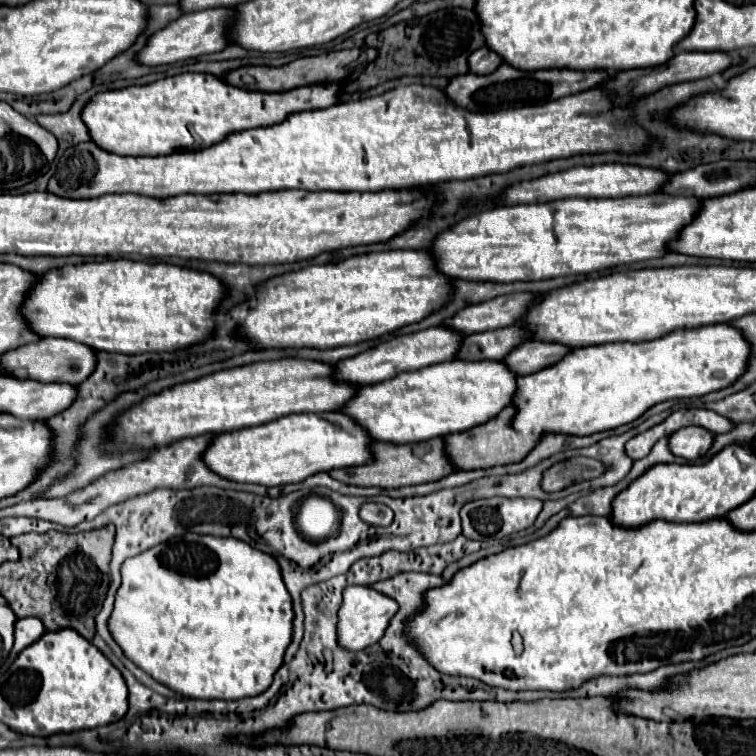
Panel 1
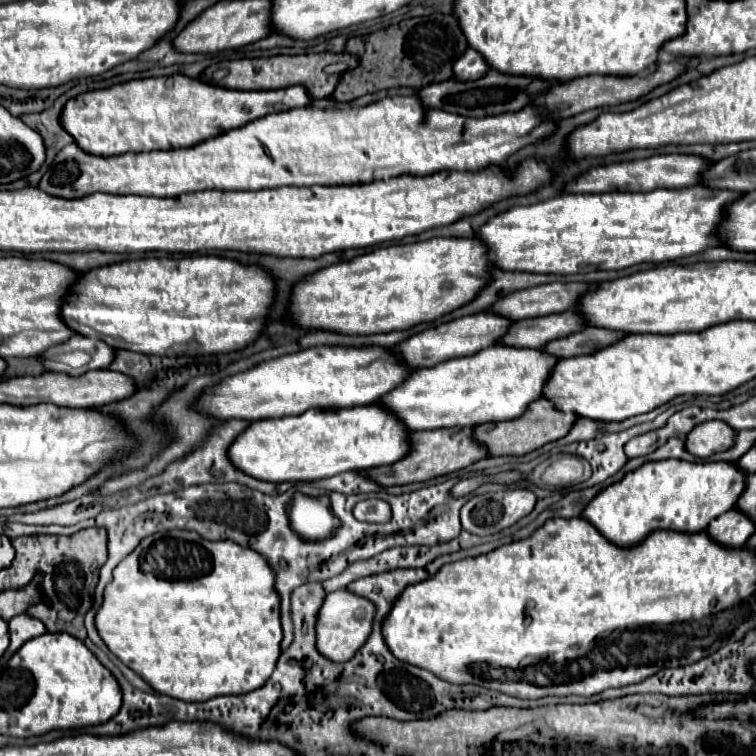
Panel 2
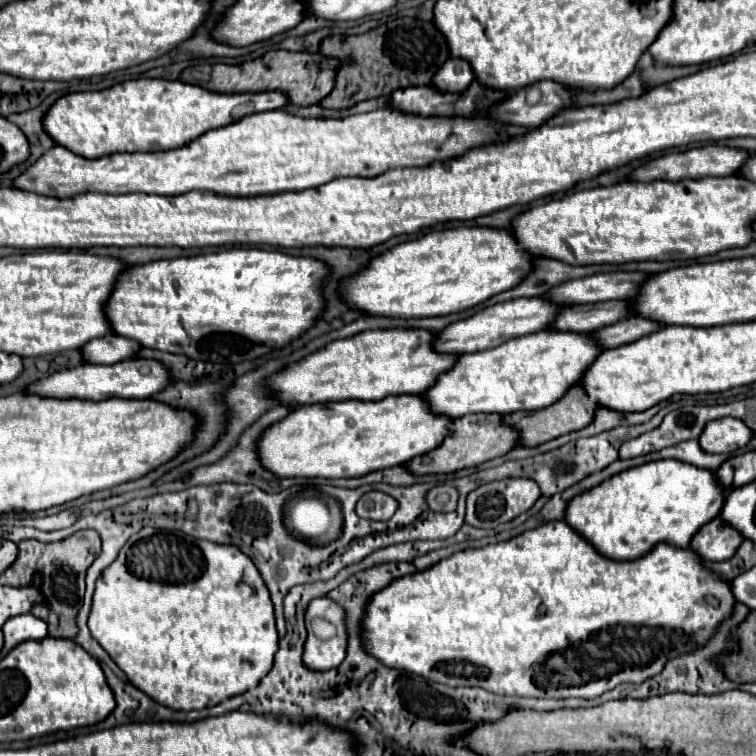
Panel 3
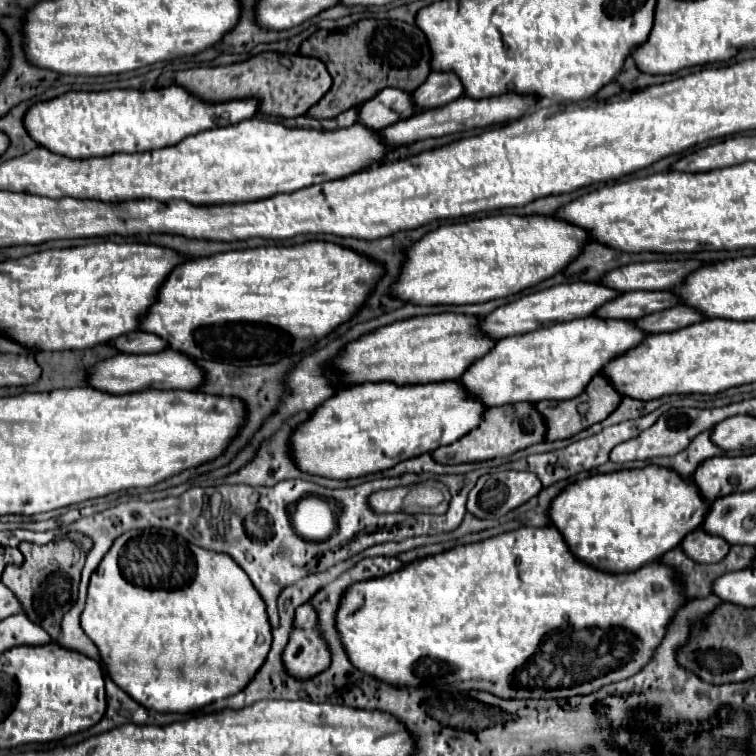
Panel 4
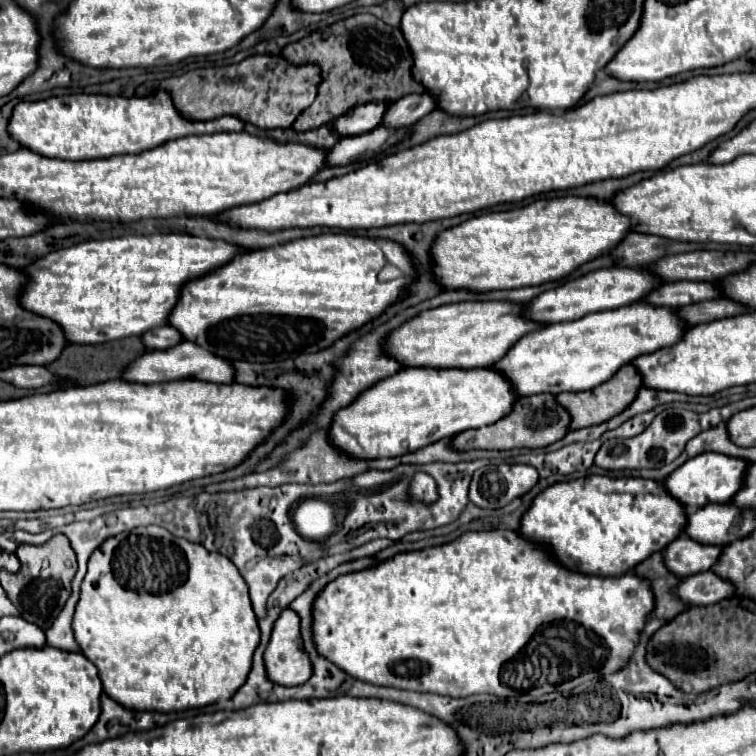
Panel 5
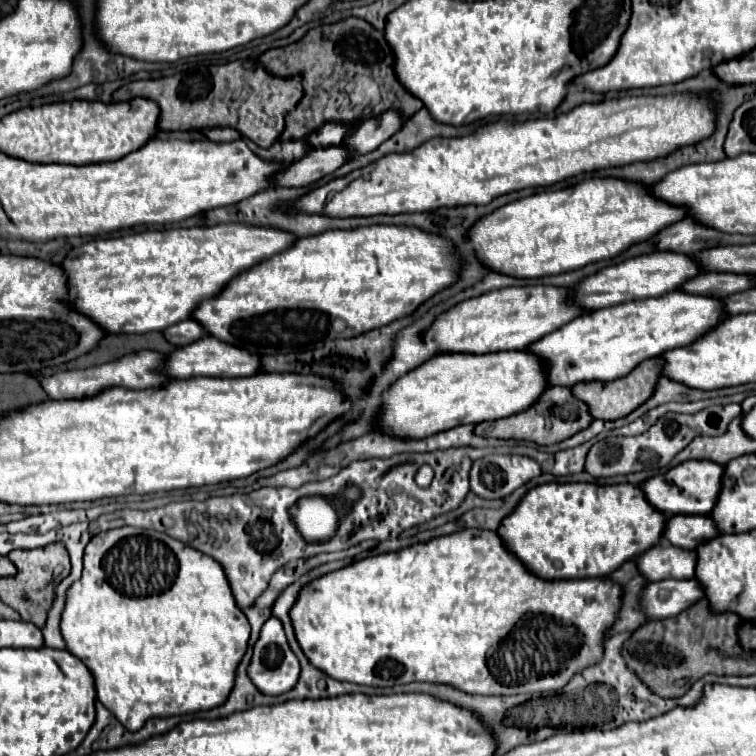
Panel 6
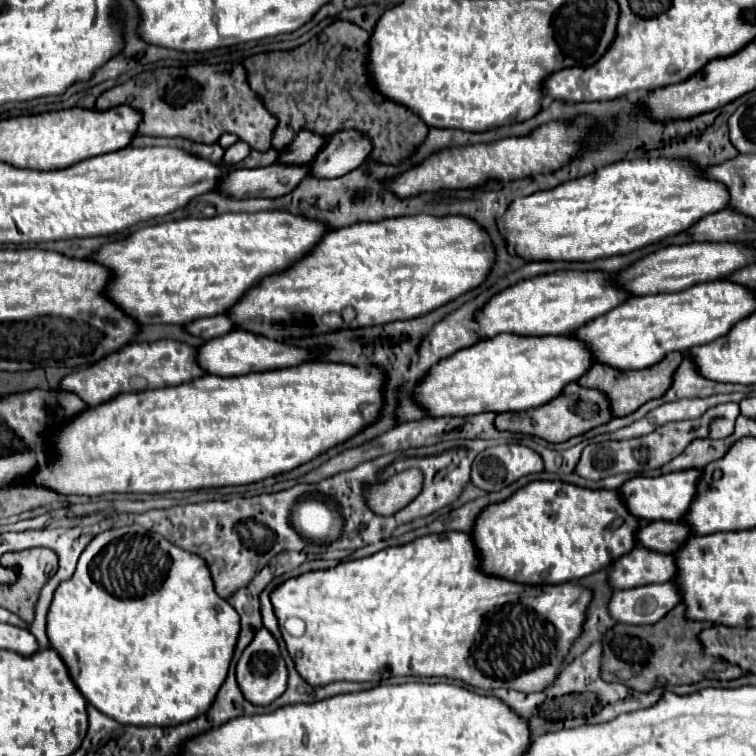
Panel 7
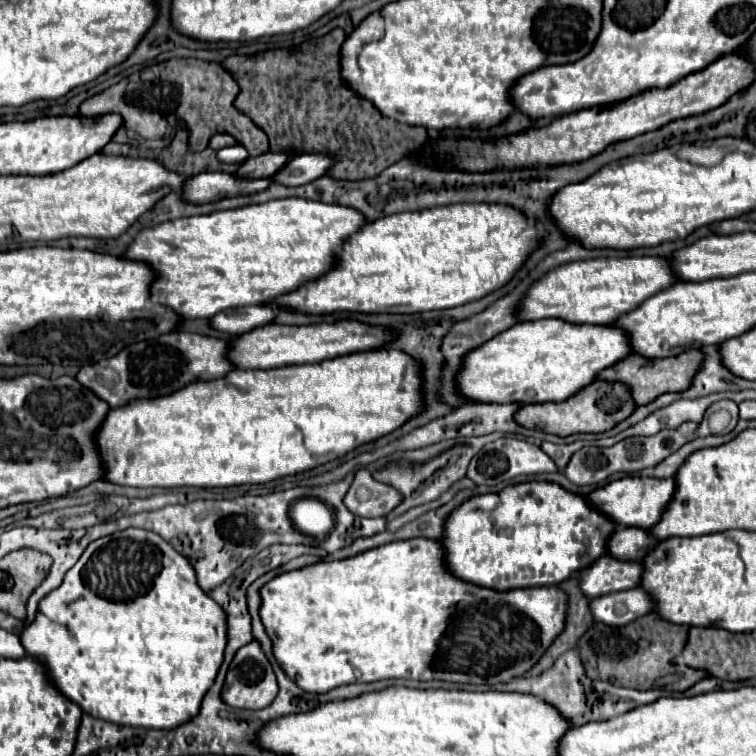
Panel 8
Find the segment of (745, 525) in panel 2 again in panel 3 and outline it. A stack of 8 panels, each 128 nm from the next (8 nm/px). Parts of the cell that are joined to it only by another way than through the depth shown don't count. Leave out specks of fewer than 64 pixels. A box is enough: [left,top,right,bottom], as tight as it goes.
[690,516,742,562]

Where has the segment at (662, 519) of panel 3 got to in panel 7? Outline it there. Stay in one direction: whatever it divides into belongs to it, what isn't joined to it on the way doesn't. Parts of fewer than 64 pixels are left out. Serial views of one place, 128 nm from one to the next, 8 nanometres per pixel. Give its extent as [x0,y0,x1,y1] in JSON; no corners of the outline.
[472,482,640,584]

